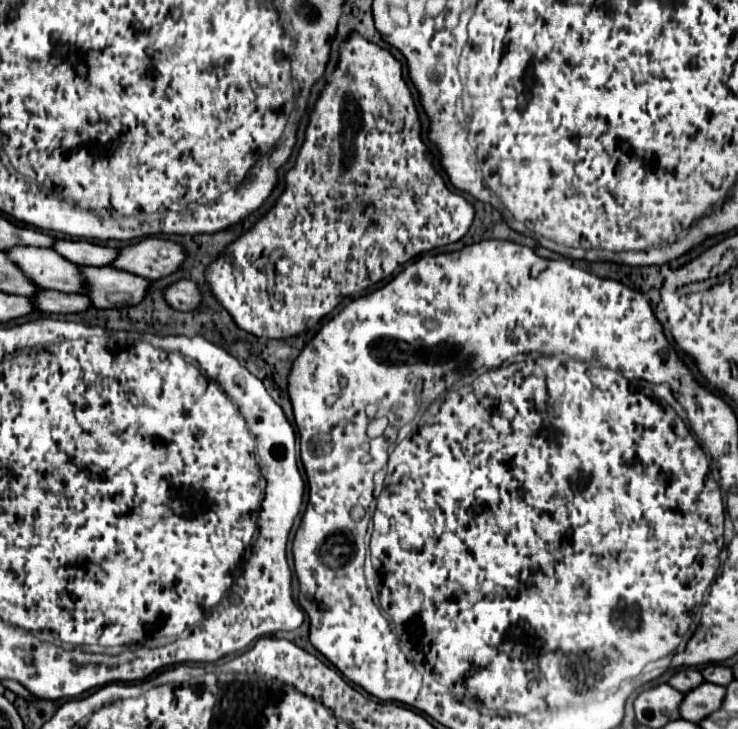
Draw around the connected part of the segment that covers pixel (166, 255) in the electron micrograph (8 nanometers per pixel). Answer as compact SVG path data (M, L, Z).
M145 238L137 244L117 248L113 268L125 270L147 280L159 280L175 272L185 260L185 252L177 242L161 238Z

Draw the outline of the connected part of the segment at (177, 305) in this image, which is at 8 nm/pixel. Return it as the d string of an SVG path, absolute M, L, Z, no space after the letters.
M177 280L173 282L171 286L167 286L163 290L163 298L167 300L167 304L175 310L181 310L181 312L189 312L189 310L195 310L199 306L199 288L195 282L191 280Z

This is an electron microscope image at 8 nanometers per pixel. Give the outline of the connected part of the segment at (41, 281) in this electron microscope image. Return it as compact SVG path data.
M19 246L5 250L5 256L19 264L21 272L33 280L39 288L51 288L59 292L83 292L83 278L79 276L79 266L69 260L63 260L51 248L37 246Z

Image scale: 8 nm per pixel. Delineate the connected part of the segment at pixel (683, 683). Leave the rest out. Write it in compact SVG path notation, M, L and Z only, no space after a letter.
M681 668L681 670L677 670L669 678L667 684L673 686L673 688L677 688L679 692L685 692L687 688L693 688L693 686L697 686L701 682L703 682L703 678L699 676L699 670L695 670L695 668Z

